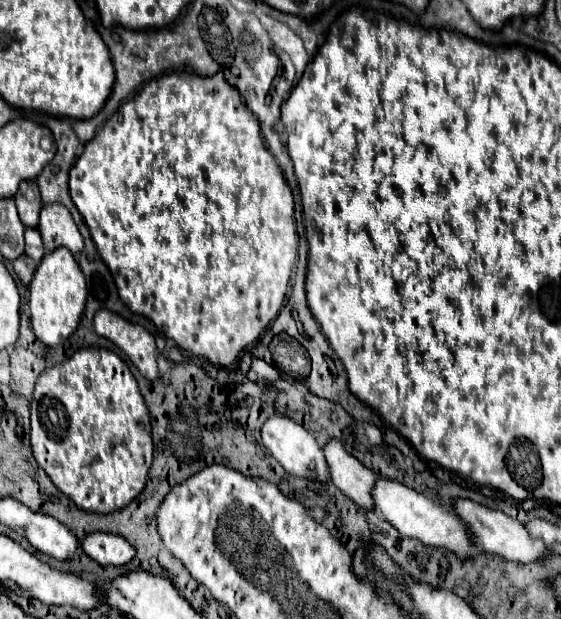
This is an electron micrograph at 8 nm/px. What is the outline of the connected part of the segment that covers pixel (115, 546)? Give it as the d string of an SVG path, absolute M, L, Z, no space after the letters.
M92 533L84 539L84 553L100 565L126 565L136 557L136 549L120 535Z

